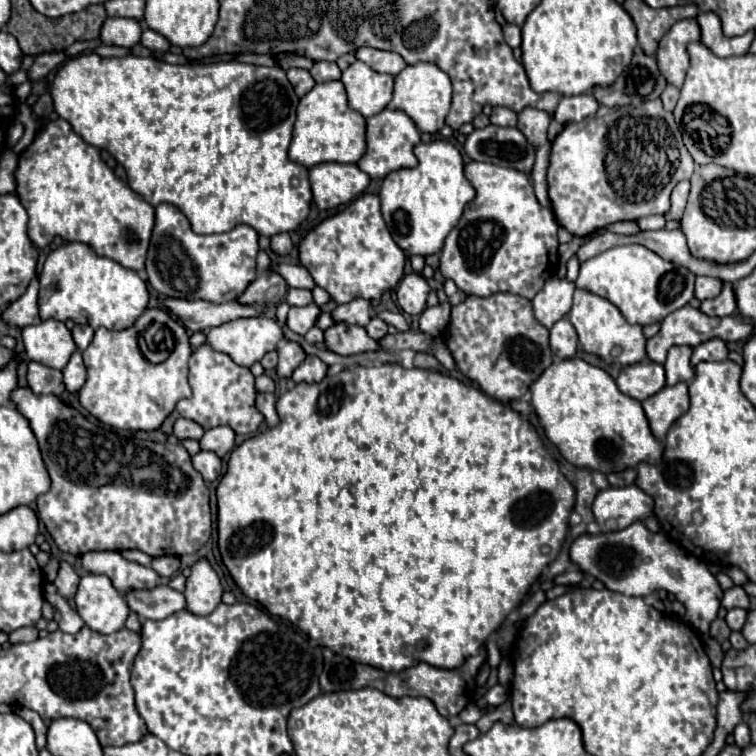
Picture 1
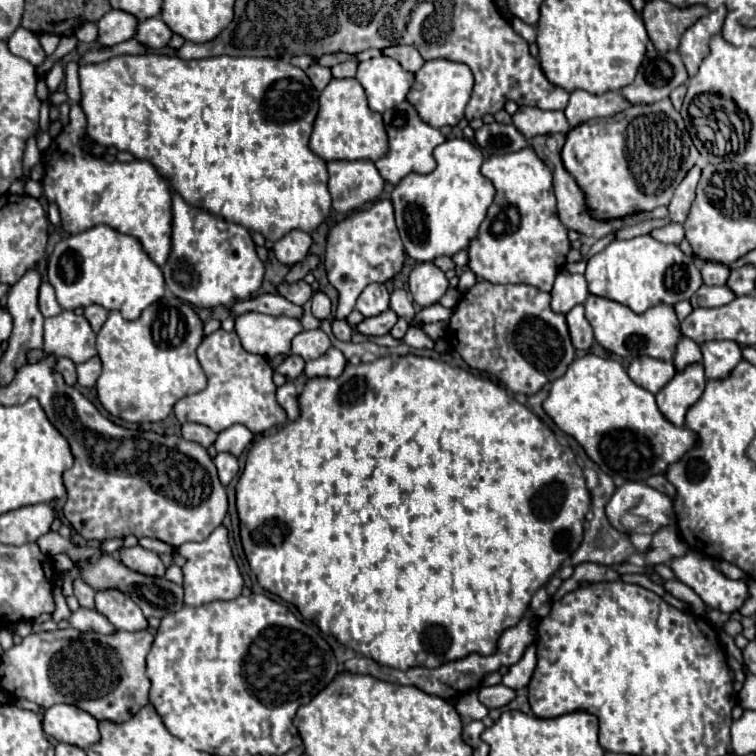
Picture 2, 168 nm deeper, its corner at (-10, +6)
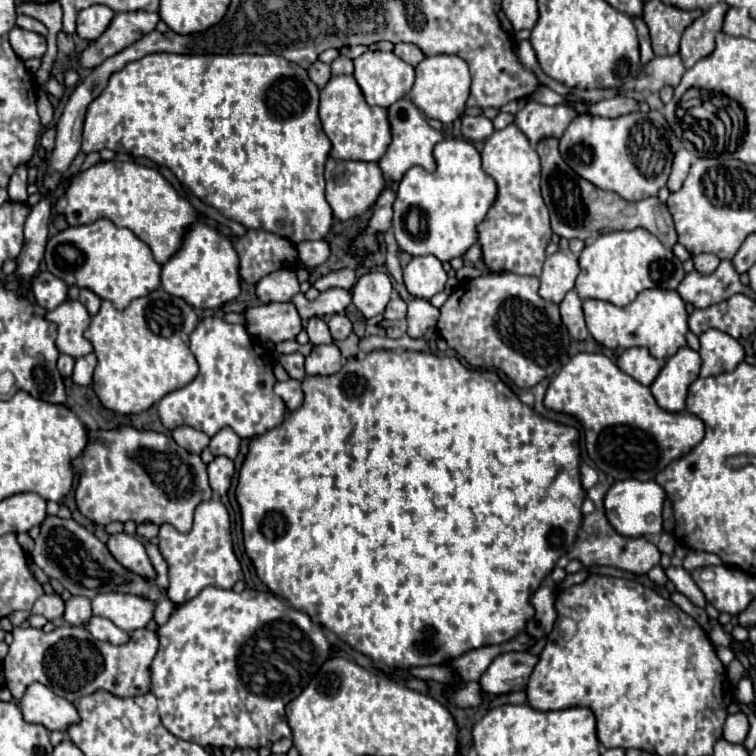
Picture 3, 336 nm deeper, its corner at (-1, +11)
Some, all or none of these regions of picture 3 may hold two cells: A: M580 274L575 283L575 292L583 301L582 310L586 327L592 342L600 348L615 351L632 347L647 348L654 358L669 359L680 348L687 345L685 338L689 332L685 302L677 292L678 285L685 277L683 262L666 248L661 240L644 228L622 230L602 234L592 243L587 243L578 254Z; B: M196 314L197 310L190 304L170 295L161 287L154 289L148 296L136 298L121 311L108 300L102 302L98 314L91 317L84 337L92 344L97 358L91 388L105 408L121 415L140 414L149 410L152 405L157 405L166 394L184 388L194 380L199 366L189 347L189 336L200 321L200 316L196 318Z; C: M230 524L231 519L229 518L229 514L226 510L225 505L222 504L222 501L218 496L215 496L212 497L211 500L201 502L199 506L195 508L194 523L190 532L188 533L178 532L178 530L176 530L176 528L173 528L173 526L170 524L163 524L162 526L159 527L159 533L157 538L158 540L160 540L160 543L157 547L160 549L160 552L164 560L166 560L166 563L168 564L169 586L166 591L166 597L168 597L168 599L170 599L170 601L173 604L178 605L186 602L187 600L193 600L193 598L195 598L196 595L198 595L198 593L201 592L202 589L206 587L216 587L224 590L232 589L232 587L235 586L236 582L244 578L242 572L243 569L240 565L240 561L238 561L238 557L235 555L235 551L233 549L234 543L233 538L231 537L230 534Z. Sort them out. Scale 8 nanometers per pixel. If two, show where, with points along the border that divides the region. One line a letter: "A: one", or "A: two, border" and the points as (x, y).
A: two, border (676, 291), (660, 287), (647, 288), (625, 306), (592, 297), (583, 301)
B: one
C: one

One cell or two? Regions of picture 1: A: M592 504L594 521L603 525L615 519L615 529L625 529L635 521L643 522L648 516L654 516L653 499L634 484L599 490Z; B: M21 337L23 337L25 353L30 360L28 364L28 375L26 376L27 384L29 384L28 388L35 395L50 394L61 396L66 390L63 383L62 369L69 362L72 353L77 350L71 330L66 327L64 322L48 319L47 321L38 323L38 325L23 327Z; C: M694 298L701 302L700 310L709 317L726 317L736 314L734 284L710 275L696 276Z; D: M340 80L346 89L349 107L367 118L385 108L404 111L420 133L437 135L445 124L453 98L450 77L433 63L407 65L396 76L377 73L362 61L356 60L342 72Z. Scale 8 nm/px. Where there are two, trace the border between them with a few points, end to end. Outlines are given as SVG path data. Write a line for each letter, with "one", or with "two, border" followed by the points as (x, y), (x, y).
A: one
B: two, border (30, 361), (42, 362), (61, 370)
C: two, border (724, 282), (718, 294), (712, 298), (706, 298), (702, 302)
D: two, border (394, 76), (392, 92), (386, 105), (387, 107)

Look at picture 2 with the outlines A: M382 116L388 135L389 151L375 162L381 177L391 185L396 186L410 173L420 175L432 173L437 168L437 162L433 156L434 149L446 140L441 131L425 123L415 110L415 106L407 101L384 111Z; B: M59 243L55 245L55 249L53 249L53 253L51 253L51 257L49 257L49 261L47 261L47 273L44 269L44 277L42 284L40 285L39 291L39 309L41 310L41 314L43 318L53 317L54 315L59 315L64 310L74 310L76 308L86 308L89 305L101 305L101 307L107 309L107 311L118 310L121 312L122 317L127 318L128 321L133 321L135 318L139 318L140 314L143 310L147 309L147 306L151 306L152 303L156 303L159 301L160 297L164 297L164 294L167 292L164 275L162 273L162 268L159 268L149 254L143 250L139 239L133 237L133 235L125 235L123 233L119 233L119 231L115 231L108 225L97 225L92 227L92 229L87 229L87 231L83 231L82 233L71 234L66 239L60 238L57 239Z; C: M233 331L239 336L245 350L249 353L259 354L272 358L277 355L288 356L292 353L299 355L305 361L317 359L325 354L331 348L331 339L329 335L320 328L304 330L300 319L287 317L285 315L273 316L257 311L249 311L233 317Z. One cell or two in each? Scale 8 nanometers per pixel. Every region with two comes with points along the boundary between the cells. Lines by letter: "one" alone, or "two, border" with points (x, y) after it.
A: one
B: two, border (45, 279), (54, 289), (56, 301), (63, 310)
C: two, border (303, 331), (291, 341), (291, 352)

